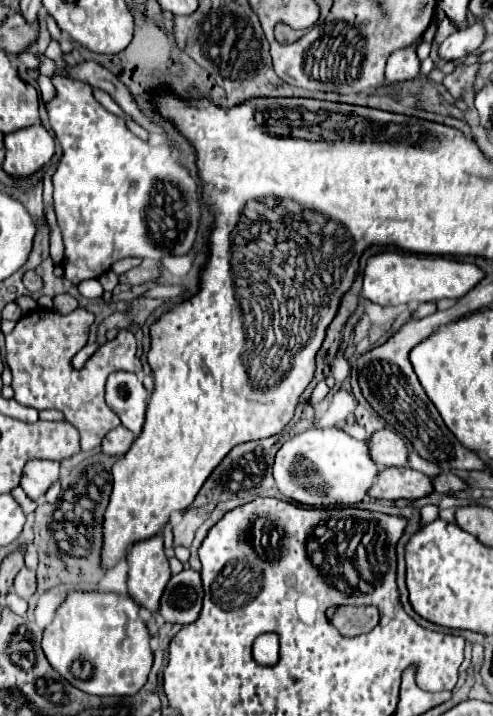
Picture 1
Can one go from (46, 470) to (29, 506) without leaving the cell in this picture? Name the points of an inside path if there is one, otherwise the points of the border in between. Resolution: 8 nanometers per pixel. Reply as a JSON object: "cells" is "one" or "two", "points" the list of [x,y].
{"cells":"two","points":[[19,486],[26,492],[26,495],[28,495],[28,497],[30,497],[32,501],[38,503]]}

